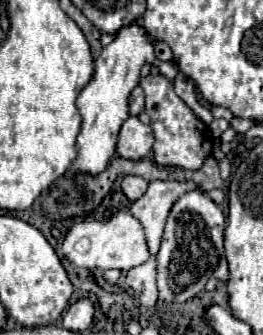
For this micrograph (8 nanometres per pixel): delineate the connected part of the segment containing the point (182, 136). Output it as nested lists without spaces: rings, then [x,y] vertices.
[[[161,74],[141,78],[141,88],[145,92],[145,112],[151,118],[151,128],[155,134],[153,154],[155,162],[161,166],[181,166],[189,170],[201,168],[203,160],[211,154],[213,138],[209,128],[193,114],[193,110],[175,94],[173,84],[167,82]]]

